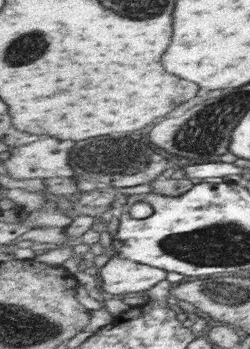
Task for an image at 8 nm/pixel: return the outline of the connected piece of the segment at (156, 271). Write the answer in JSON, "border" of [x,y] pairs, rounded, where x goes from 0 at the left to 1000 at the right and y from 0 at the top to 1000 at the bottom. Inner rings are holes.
{"border":[[[428,711],[448,734],[396,768],[416,845],[492,851],[604,831],[668,797],[668,777],[468,734],[460,711]]]}

